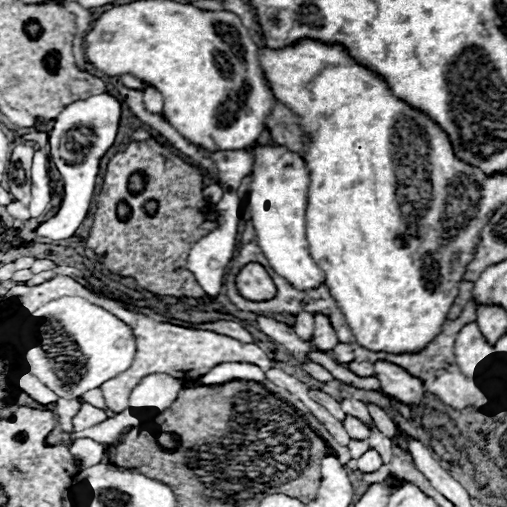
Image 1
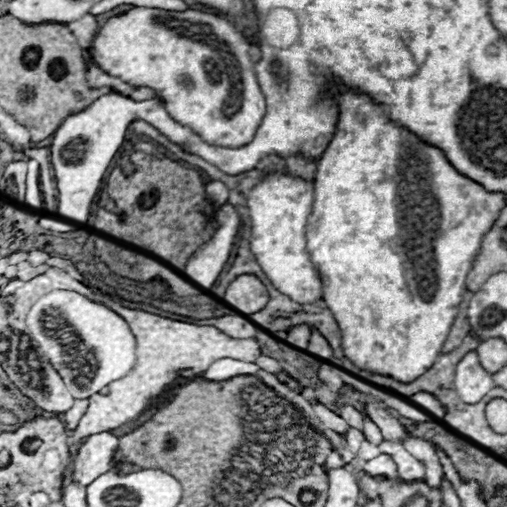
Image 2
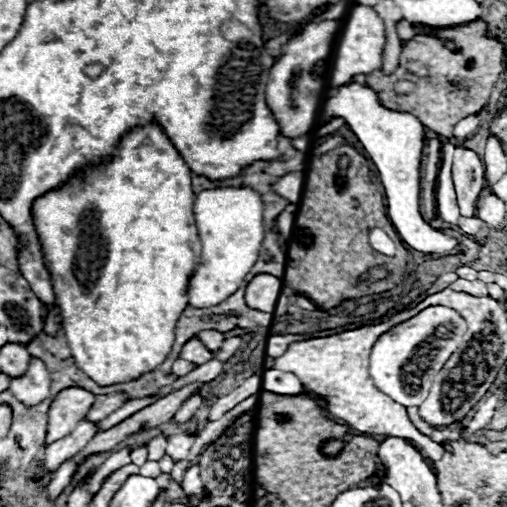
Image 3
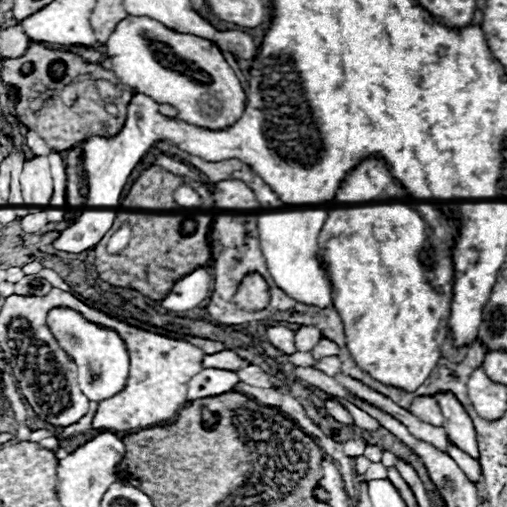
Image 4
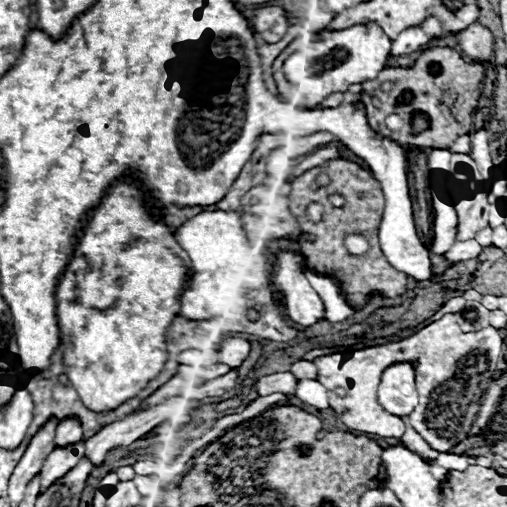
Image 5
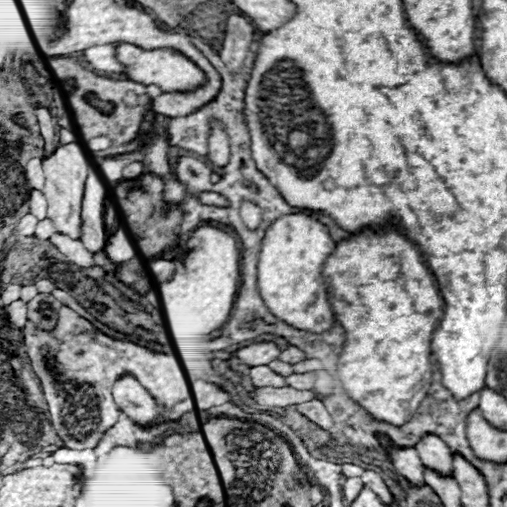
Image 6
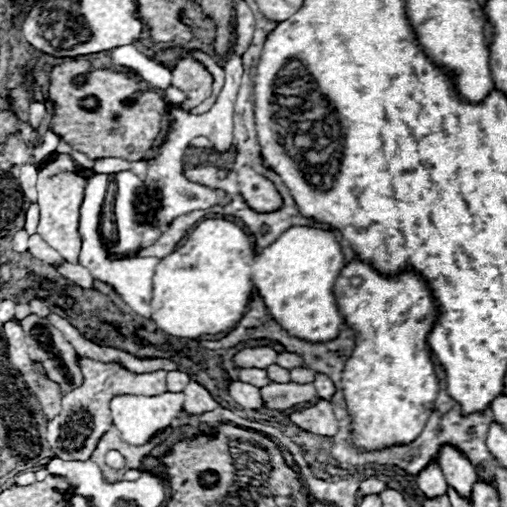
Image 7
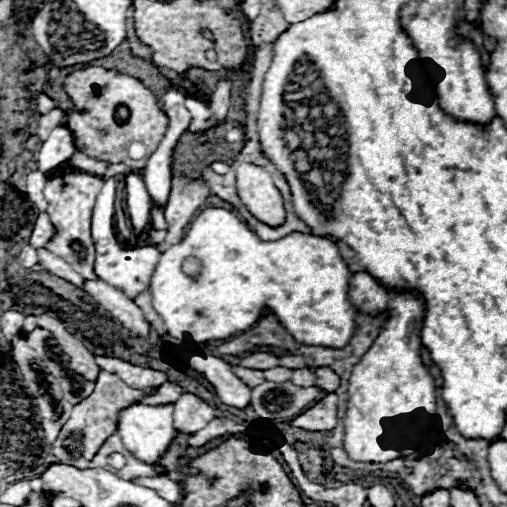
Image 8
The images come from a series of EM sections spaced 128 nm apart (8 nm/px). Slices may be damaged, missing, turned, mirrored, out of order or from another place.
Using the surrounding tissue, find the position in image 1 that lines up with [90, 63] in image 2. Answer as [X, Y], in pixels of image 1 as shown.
[93, 57]

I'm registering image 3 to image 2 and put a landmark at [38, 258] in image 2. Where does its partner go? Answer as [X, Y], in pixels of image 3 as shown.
[466, 268]

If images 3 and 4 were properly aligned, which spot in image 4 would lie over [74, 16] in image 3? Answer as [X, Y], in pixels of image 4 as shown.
[439, 26]

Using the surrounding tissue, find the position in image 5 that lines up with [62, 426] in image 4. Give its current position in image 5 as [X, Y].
[442, 440]

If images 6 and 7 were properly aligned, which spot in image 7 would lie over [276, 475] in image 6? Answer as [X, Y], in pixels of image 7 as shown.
[282, 483]

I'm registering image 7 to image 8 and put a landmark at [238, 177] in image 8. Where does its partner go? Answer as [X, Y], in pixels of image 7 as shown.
[240, 182]

